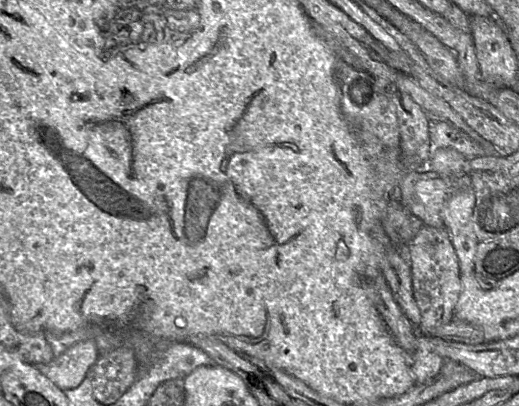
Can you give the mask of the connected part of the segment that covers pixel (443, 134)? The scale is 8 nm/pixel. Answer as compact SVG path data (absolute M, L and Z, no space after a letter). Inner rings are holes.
M429 122L430 140L434 150L450 147L463 154L469 162L485 155L482 146L451 124Z

